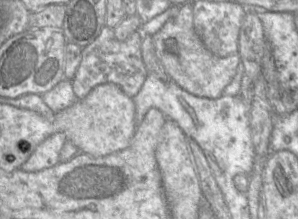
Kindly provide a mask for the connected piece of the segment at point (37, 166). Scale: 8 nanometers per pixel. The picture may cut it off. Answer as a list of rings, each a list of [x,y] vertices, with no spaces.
[[[57,132],[40,143],[21,166],[25,172],[37,172],[54,167],[60,162],[60,152],[67,141],[63,132]]]

